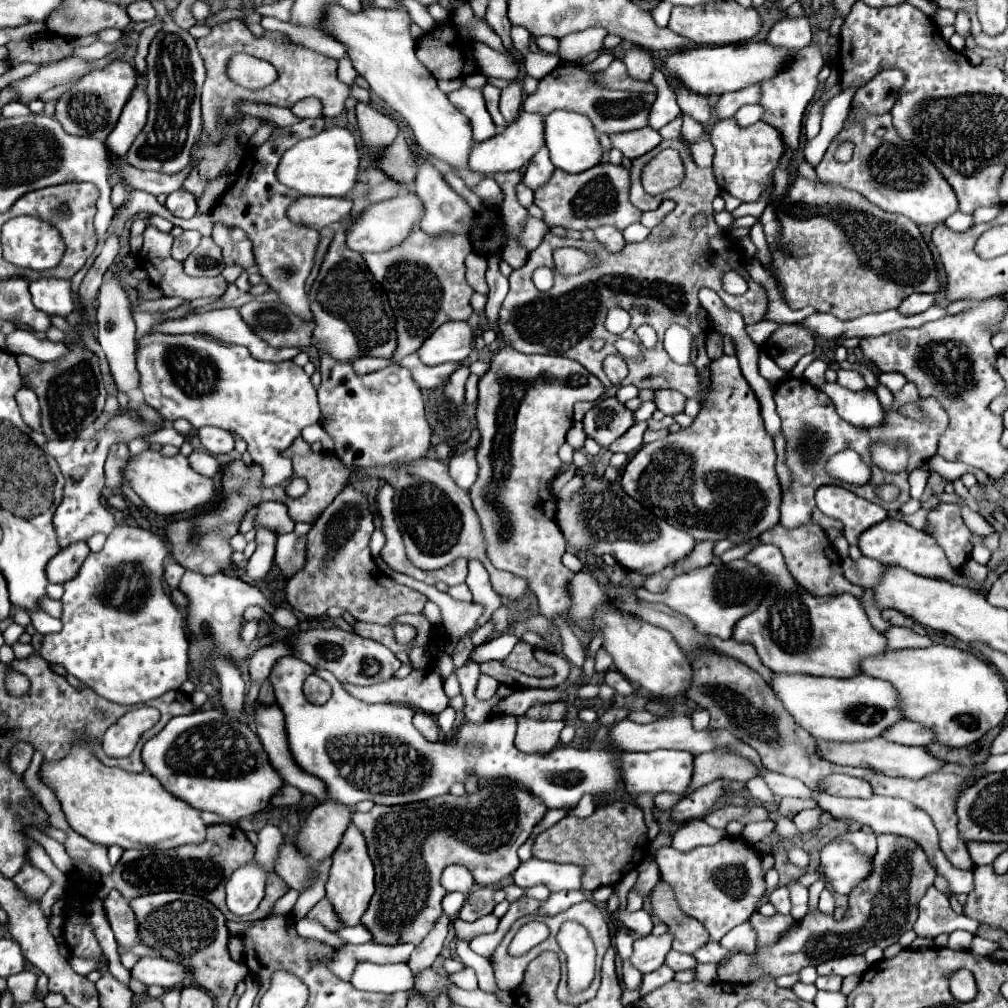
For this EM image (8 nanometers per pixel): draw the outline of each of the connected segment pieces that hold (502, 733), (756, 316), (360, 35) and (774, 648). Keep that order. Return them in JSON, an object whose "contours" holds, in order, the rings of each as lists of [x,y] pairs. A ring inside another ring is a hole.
{"contours":[[[[284,656],[280,658],[272,672],[270,680],[274,686],[276,702],[282,708],[286,716],[286,730],[288,730],[288,742],[290,750],[300,764],[302,770],[322,778],[328,786],[328,796],[340,804],[354,806],[360,800],[372,800],[376,804],[408,804],[418,800],[428,800],[434,796],[442,796],[450,790],[454,782],[466,782],[466,774],[476,774],[478,782],[484,784],[488,780],[496,778],[510,778],[518,782],[522,788],[532,792],[534,796],[542,798],[548,808],[564,808],[572,810],[578,806],[580,798],[584,794],[590,794],[592,798],[602,798],[608,794],[624,792],[630,798],[636,798],[640,794],[652,794],[658,796],[660,792],[670,792],[684,796],[692,782],[694,772],[694,756],[690,752],[682,750],[654,750],[654,752],[620,752],[612,748],[572,748],[572,746],[558,746],[548,754],[524,754],[514,746],[514,734],[516,734],[516,718],[514,716],[492,716],[484,724],[464,724],[458,732],[456,744],[446,742],[428,742],[412,724],[414,710],[410,706],[402,704],[364,704],[356,698],[352,698],[342,684],[326,670],[314,670],[306,662]],[[316,674],[324,678],[332,686],[332,696],[326,704],[316,706],[310,704],[302,692],[304,680]]],[[[684,138],[662,140],[662,144],[658,144],[656,150],[634,160],[634,166],[630,172],[632,174],[630,202],[634,206],[638,206],[640,210],[656,210],[660,206],[660,196],[650,196],[642,188],[640,176],[642,176],[642,168],[646,166],[646,162],[650,158],[654,158],[658,152],[662,152],[664,148],[678,150],[680,158],[684,160],[684,166],[686,166],[684,182],[678,188],[674,188],[662,196],[662,198],[674,198],[676,200],[676,208],[670,214],[666,214],[662,220],[664,226],[674,228],[674,238],[668,242],[660,242],[660,240],[656,240],[656,234],[650,234],[642,242],[628,242],[620,252],[608,252],[606,246],[600,244],[598,240],[596,242],[572,240],[572,238],[554,236],[552,232],[548,232],[544,236],[542,244],[534,252],[530,252],[528,262],[520,270],[514,270],[508,276],[510,292],[504,298],[504,302],[500,306],[500,314],[498,314],[498,330],[512,348],[516,348],[518,352],[524,352],[524,354],[562,354],[562,356],[568,356],[568,358],[584,364],[586,370],[590,370],[604,384],[606,390],[604,390],[602,398],[614,396],[620,386],[626,386],[624,382],[632,382],[638,388],[676,388],[678,392],[682,392],[688,398],[694,398],[700,394],[700,381],[694,364],[688,364],[688,366],[676,364],[666,354],[666,350],[662,346],[662,336],[672,322],[686,326],[688,330],[694,332],[694,336],[706,334],[706,330],[698,322],[698,308],[700,308],[698,290],[702,286],[708,286],[710,290],[714,290],[724,300],[724,304],[728,308],[740,312],[746,324],[756,324],[756,322],[764,320],[766,310],[768,310],[766,288],[748,276],[748,272],[744,268],[746,266],[744,256],[740,254],[740,246],[734,240],[730,240],[726,236],[724,228],[720,228],[714,222],[712,200],[720,194],[720,186],[714,178],[714,172],[712,172],[712,168],[698,168],[694,164],[694,160],[690,156],[688,142]],[[696,212],[706,212],[710,216],[708,226],[702,230],[692,230],[688,226],[688,220]],[[560,246],[594,250],[600,256],[600,266],[596,266],[580,276],[570,276],[570,278],[554,272],[556,274],[554,286],[548,292],[540,292],[532,282],[532,272],[538,266],[552,268],[552,252]],[[726,270],[736,270],[748,280],[748,292],[746,294],[730,296],[722,290],[720,276]],[[632,304],[646,304],[650,314],[640,314],[638,310],[632,308]],[[610,308],[624,308],[632,316],[630,328],[620,336],[614,336],[604,328],[606,310],[610,310]],[[640,324],[650,324],[658,332],[658,346],[654,350],[642,348],[642,364],[628,364],[630,372],[624,378],[624,382],[612,384],[606,378],[604,370],[596,370],[596,366],[602,366],[602,362],[608,354],[618,354],[618,350],[614,348],[616,340],[626,338],[626,340],[636,342],[634,332]],[[596,338],[602,338],[606,342],[602,352],[594,352],[590,348],[590,344]]],[[[328,6],[324,22],[320,22],[322,30],[330,34],[332,38],[340,40],[342,44],[348,46],[348,58],[352,60],[354,68],[362,78],[368,80],[370,88],[390,106],[394,108],[412,128],[416,144],[424,150],[430,152],[432,156],[448,162],[452,168],[468,168],[468,154],[474,146],[472,138],[472,126],[464,114],[460,114],[450,102],[448,96],[438,88],[436,78],[430,74],[430,70],[416,58],[416,42],[410,36],[410,16],[406,10],[382,10],[382,8],[364,8],[360,14],[352,14],[344,10],[342,6]]],[[[758,544],[746,554],[746,560],[760,566],[772,582],[772,590],[762,600],[758,610],[744,616],[736,624],[732,638],[752,644],[764,666],[772,672],[854,678],[860,674],[860,662],[864,658],[878,656],[888,650],[884,634],[874,630],[862,602],[852,594],[816,598],[804,592],[804,588],[800,588],[786,570],[782,552],[772,544]]]]}

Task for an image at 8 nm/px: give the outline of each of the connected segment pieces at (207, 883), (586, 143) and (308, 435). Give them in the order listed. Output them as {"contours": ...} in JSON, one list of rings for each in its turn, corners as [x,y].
{"contours":[[[[218,824],[218,826],[208,826],[208,840],[204,844],[188,844],[188,846],[178,846],[172,850],[154,850],[154,848],[142,848],[142,850],[126,850],[120,862],[116,864],[114,872],[108,876],[102,876],[96,896],[106,898],[110,888],[116,888],[126,900],[144,896],[144,894],[154,894],[154,892],[164,892],[164,890],[174,890],[174,892],[188,892],[202,896],[210,900],[214,906],[218,906],[228,920],[254,922],[268,917],[274,908],[274,902],[280,900],[290,888],[288,884],[278,876],[270,874],[265,886],[265,896],[260,906],[251,914],[238,917],[234,916],[226,908],[226,894],[224,886],[228,878],[234,872],[234,856],[236,856],[236,868],[252,862],[254,858],[254,846],[248,842],[246,834],[240,828]]],[[[554,110],[552,114],[548,114],[544,134],[546,134],[546,146],[550,150],[552,164],[564,172],[570,172],[570,174],[584,172],[588,168],[600,164],[604,158],[604,150],[600,146],[600,140],[598,140],[598,134],[596,134],[592,122],[576,112]]],[[[318,424],[304,428],[304,430],[302,430],[302,438],[304,438],[304,440],[318,440],[318,442],[322,442],[324,452],[334,454],[334,442],[332,442],[332,438],[330,438],[322,428],[318,428]]]]}

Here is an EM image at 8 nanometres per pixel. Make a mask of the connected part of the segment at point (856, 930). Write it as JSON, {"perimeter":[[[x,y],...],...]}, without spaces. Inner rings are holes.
{"perimeter":[[[880,834],[878,836],[878,852],[874,856],[874,870],[872,874],[856,886],[850,894],[850,906],[848,912],[842,920],[834,920],[833,916],[827,916],[818,909],[812,910],[806,914],[802,920],[796,920],[792,924],[792,930],[786,930],[772,946],[760,948],[754,955],[736,954],[729,956],[724,962],[721,962],[717,968],[718,978],[722,982],[747,983],[757,980],[762,976],[772,976],[778,978],[782,974],[798,973],[800,968],[806,966],[818,966],[820,962],[832,960],[832,958],[842,958],[842,956],[852,956],[852,954],[864,954],[870,946],[878,946],[886,950],[888,946],[896,944],[898,938],[912,930],[916,918],[918,918],[918,902],[926,894],[926,890],[934,884],[936,870],[928,862],[928,856],[924,850],[902,836],[892,836],[892,834]]]}

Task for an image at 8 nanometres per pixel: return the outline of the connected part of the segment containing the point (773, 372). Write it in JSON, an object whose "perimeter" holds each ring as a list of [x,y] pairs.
{"perimeter":[[[760,354],[760,362],[758,362],[758,366],[760,366],[760,374],[770,382],[770,384],[778,384],[782,378],[786,378],[786,372],[782,372],[778,366],[776,366],[776,362],[768,356],[768,354]]]}

